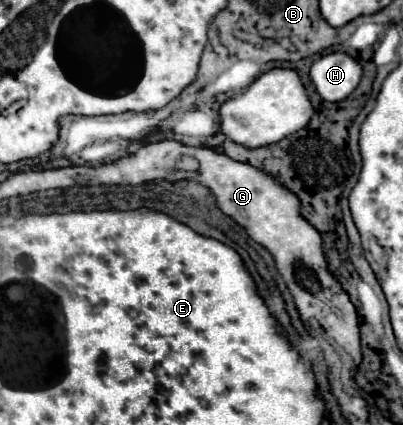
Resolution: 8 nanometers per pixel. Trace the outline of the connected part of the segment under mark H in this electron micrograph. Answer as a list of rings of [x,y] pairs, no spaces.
[[[328,53],[310,67],[310,79],[316,93],[332,103],[346,99],[358,87],[360,77],[360,63],[346,53]]]

